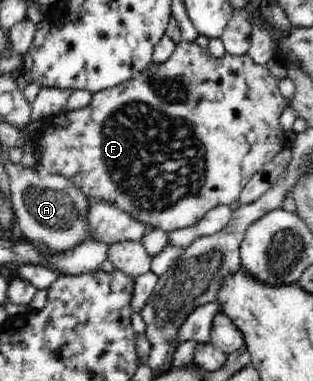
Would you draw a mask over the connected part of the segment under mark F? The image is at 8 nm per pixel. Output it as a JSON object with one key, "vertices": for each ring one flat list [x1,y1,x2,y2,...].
{"vertices":[[181,41,176,45,175,51,170,58,162,64,152,62,142,72,139,72,129,81,106,90,92,93,90,104,78,110,58,112,43,120,42,125,33,134,34,146,40,150,38,168,43,172,58,174,72,181,87,197,99,198,106,202,114,203,120,210,127,212,130,216,140,222,151,225,164,231,188,228,198,224,204,214,216,206,232,204,239,200,241,190,246,183,259,173,282,149,287,147,285,131,280,127,280,114,287,107,287,100,282,97,278,89,279,78,275,77,266,65,254,62,248,53,242,56,234,56,226,53,220,58,210,54,207,48,202,48,195,42]]}

